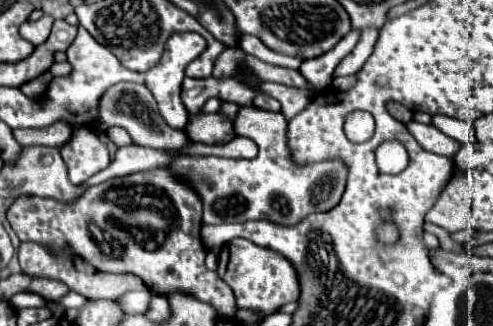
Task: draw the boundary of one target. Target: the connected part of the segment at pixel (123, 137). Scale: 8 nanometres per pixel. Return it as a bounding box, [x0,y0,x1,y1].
[110,127,134,145]

